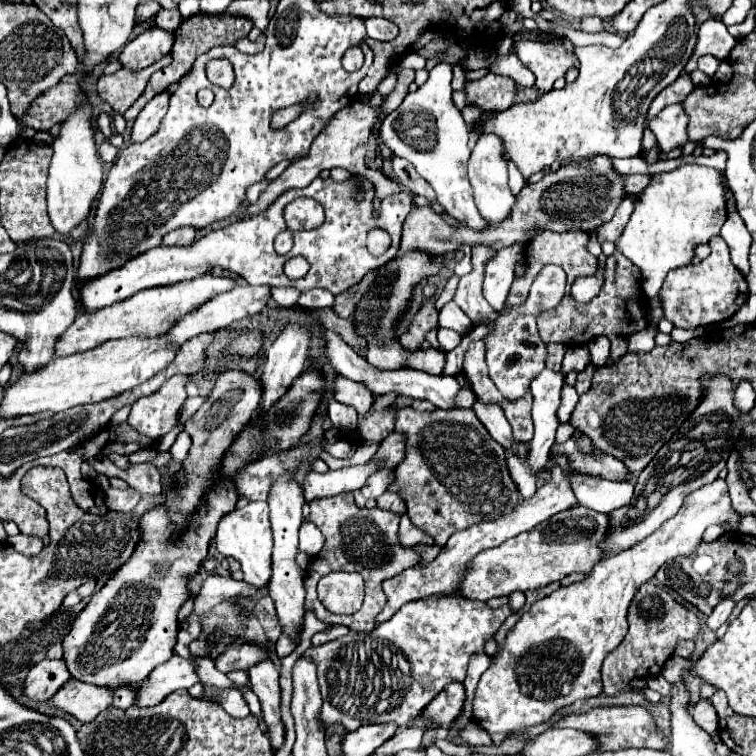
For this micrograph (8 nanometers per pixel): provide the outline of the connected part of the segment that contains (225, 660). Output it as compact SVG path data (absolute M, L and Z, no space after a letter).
M237 643L237 647L233 645L217 657L215 667L225 674L235 671L235 669L249 671L249 667L261 663L261 659L271 659L267 649L257 647L255 643Z

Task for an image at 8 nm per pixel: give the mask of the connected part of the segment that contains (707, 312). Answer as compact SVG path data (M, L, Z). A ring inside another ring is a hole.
M717 235L713 241L709 241L709 247L711 247L711 255L703 259L699 265L687 265L687 267L669 271L659 291L665 319L669 319L675 327L695 329L699 325L721 323L733 317L749 297L747 281L731 263L729 247L725 239Z

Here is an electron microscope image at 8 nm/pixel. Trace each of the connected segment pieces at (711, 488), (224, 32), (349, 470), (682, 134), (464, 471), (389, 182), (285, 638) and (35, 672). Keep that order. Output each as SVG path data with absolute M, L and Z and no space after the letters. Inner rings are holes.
M715 479L689 493L681 511L653 535L617 555L603 557L585 581L561 587L533 603L509 631L495 663L479 679L473 701L475 723L499 745L517 729L529 729L553 719L565 705L601 695L601 663L625 637L627 609L639 587L647 583L665 561L693 555L703 543L703 531L709 525L727 525L727 531L739 531L741 519L743 515L733 511L725 479Z
M199 13L199 15L193 15L193 17L185 19L185 21L179 25L179 29L175 31L173 63L151 75L145 93L125 111L125 115L123 115L125 121L133 121L133 119L139 115L139 111L143 109L143 105L145 105L153 95L161 93L161 91L167 89L171 83L175 83L185 71L189 71L191 65L193 65L193 61L195 61L201 53L205 53L205 51L209 51L209 49L213 49L213 47L217 47L217 45L235 45L239 39L243 39L243 37L249 35L251 27L253 27L253 25L251 25L249 19L245 19L245 17L231 17L231 15L225 15L225 13L221 13L221 15L203 15L203 13Z
M373 461L359 465L359 467L345 467L339 471L327 471L325 475L311 471L311 473L307 473L305 483L303 483L305 499L313 501L317 497L333 497L333 495L357 491L363 487L363 483L367 481L367 477L373 471L377 471Z
M681 103L665 107L655 119L647 119L647 127L657 135L663 153L669 153L677 145L685 145L687 141L687 115Z
M411 407L395 409L395 431L407 437L405 459L395 467L395 479L389 485L389 491L401 495L409 507L409 519L421 531L425 531L435 545L445 547L447 539L471 527L473 523L485 523L489 519L497 519L497 515L505 515L505 511L513 511L521 501L519 489L513 483L507 469L507 451L489 435L483 423L469 409L435 409L435 411L415 411Z
M355 101L355 103L347 105L345 109L337 111L337 115L329 121L329 125L325 127L325 131L321 131L321 135L317 135L317 139L313 141L313 145L311 145L311 155L293 161L275 181L271 181L269 187L267 187L267 189L263 191L263 195L259 197L259 201L249 207L249 215L255 215L255 213L259 213L259 211L265 211L267 205L273 203L273 201L277 199L277 195L281 195L283 191L293 189L293 187L307 187L313 179L319 177L321 171L333 169L333 167L343 167L343 169L347 169L347 171L351 171L351 173L359 173L359 175L366 177L374 185L375 198L372 203L374 208L373 215L377 215L382 199L401 191L400 186L391 178L389 179L381 172L378 174L376 169L369 169L365 163L363 163L369 135L373 133L373 127L375 127L375 123L379 121L381 113L383 113L383 105L371 107L369 103L367 103L367 105L361 105L359 101Z
M281 635L279 641L277 641L277 645L275 645L277 655L279 655L279 657L285 657L285 655L289 655L293 649L295 649L295 647L293 647L293 639L289 639L289 635Z
M43 659L37 663L27 679L25 679L25 693L35 701L51 699L67 681L71 679L69 669L65 667L65 659Z

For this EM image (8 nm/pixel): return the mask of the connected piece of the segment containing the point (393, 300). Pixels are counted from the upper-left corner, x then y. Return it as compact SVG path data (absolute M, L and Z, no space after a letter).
M413 251L407 253L403 259L387 263L375 283L369 287L369 291L363 295L363 299L359 301L353 319L355 319L355 327L357 331L369 341L369 355L367 361L379 369L403 369L403 367L411 367L411 369L419 369L425 371L429 375L443 375L443 367L445 367L445 353L437 351L437 349L427 349L427 351L415 351L409 353L405 351L397 341L395 341L395 333L393 333L393 325L397 321L397 317L405 311L407 301L411 299L411 291L415 285L419 285L421 281L425 281L427 277L435 275L441 267L439 265L431 265L431 255Z

